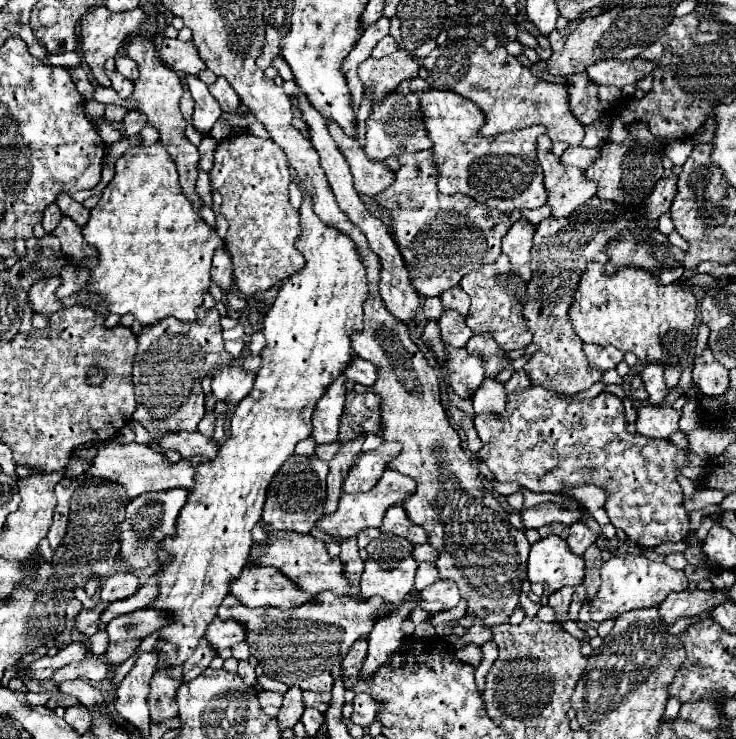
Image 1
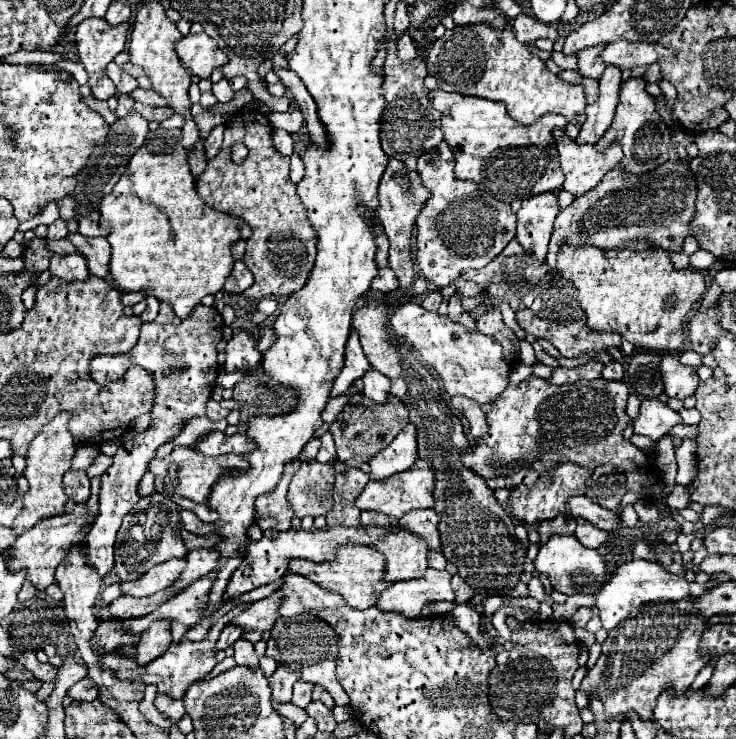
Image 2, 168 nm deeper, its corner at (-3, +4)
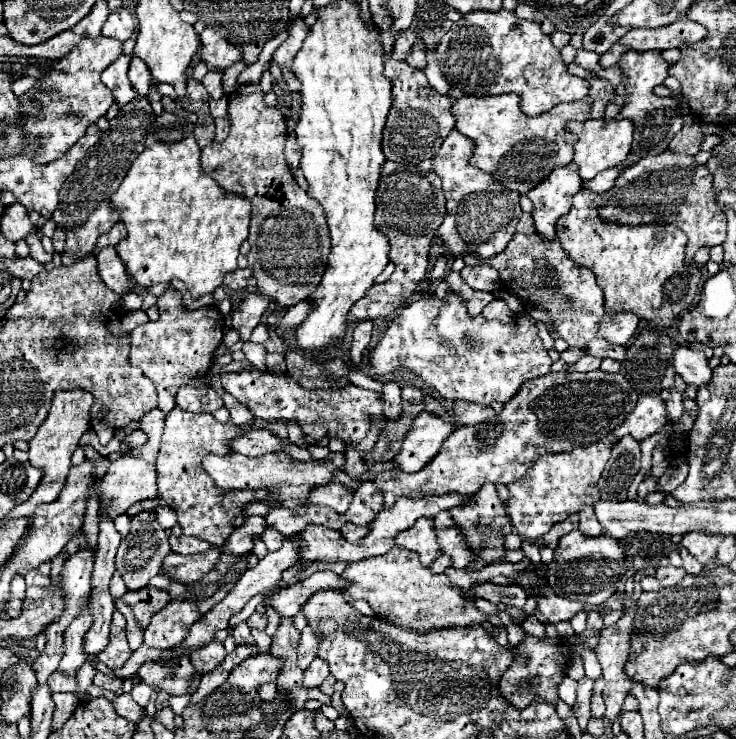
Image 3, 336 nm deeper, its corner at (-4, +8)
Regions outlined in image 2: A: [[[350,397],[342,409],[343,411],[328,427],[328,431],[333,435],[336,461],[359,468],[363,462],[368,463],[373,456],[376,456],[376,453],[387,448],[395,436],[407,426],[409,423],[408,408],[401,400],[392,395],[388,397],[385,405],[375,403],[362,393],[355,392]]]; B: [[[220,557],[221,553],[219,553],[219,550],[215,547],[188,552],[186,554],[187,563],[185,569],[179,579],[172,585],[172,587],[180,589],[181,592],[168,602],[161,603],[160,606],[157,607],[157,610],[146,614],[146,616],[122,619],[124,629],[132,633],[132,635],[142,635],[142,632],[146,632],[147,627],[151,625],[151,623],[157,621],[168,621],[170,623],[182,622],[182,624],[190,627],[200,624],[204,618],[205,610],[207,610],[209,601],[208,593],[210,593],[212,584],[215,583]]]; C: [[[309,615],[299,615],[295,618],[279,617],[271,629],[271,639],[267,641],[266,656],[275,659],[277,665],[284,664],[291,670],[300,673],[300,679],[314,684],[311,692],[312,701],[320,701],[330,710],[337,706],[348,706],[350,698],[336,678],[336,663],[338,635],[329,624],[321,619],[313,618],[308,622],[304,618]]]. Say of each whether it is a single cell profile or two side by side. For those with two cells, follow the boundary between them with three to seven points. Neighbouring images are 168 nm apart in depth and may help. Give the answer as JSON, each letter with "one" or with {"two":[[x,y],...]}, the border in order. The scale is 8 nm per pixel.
{"A":"one","B":{"two":[[216,571],[209,571],[181,590]]},"C":{"two":[[314,685],[319,683],[332,697],[335,704]]}}

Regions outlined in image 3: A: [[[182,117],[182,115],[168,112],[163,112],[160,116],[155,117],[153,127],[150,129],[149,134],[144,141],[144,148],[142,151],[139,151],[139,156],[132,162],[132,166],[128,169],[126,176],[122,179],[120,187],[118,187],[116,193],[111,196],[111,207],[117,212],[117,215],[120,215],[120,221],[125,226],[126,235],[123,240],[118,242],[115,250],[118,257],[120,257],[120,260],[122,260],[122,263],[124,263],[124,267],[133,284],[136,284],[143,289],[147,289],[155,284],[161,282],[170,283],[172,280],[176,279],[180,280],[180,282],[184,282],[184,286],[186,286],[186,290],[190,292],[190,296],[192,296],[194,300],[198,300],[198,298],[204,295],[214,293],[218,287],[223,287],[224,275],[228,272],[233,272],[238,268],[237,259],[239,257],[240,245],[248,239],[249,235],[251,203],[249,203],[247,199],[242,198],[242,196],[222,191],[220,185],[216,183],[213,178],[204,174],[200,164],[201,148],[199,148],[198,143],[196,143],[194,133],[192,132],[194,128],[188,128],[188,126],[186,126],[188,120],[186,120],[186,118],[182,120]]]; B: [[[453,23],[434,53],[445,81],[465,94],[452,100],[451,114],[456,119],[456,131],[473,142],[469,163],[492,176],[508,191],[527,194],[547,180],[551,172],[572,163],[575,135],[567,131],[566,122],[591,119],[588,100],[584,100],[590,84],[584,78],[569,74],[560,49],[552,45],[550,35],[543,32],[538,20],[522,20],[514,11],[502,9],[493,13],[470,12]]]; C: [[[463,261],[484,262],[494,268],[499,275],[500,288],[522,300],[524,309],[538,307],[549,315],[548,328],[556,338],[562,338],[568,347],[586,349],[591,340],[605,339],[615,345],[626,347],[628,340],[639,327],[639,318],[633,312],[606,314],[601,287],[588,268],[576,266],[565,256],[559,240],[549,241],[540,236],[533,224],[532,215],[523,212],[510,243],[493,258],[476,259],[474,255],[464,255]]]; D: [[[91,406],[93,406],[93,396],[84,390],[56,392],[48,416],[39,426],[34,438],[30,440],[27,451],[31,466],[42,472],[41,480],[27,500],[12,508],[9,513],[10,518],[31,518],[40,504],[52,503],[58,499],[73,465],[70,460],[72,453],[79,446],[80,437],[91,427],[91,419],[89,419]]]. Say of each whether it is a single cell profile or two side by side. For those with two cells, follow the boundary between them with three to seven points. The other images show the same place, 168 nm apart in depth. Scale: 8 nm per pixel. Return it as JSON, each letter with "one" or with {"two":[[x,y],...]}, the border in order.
{"A":"one","B":{"two":[[465,95],[512,92],[519,99],[520,109],[531,116],[557,104],[583,99]]},"C":"one","D":"one"}

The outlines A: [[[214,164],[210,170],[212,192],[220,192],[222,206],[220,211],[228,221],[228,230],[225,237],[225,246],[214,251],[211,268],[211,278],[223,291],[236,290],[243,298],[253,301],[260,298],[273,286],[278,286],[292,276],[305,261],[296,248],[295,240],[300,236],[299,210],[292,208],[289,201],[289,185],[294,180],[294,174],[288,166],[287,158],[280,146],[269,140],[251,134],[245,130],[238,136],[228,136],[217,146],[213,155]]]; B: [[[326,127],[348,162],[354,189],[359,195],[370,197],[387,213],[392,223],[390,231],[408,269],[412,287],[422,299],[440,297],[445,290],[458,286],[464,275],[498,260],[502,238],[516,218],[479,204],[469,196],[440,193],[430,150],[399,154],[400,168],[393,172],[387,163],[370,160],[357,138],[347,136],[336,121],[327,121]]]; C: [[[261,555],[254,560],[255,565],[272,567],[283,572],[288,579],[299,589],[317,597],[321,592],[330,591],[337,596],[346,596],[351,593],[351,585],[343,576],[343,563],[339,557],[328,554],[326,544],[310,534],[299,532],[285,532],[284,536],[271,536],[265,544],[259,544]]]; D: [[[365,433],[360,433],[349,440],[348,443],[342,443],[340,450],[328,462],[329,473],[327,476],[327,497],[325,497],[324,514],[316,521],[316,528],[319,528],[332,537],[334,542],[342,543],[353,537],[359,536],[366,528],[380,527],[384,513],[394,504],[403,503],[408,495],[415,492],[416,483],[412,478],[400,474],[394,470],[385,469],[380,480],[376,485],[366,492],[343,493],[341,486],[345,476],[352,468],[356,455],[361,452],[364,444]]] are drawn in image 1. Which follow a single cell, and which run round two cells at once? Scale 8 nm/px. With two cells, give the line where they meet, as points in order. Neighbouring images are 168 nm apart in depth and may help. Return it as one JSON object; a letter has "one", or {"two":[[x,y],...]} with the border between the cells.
{"A":{"two":[[224,246],[225,251],[231,257],[234,288]]},"B":{"two":[[394,172],[391,183],[380,193],[375,193],[370,197]]},"C":"one","D":{"two":[[343,493],[338,498],[335,510],[325,513]]}}

